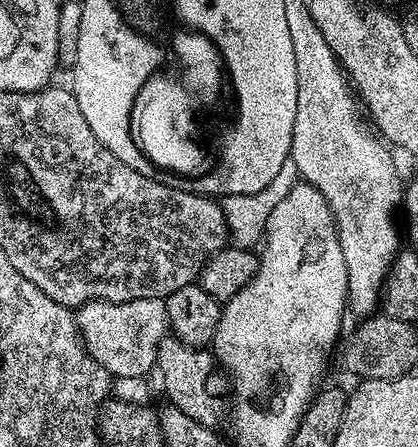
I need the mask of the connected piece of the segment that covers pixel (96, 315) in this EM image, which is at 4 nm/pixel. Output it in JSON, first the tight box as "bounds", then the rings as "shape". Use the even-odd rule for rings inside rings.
{"bounds":[76,300,170,378],"shape":[[[137,300],[131,304],[107,304],[95,302],[83,304],[76,312],[78,335],[82,337],[88,354],[114,378],[149,377],[158,363],[158,348],[167,339],[170,323],[166,313],[165,300]]]}

